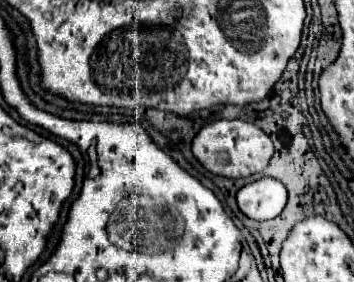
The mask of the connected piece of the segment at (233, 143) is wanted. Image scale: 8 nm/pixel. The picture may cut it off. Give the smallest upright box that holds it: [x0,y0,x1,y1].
[192,120,274,178]

